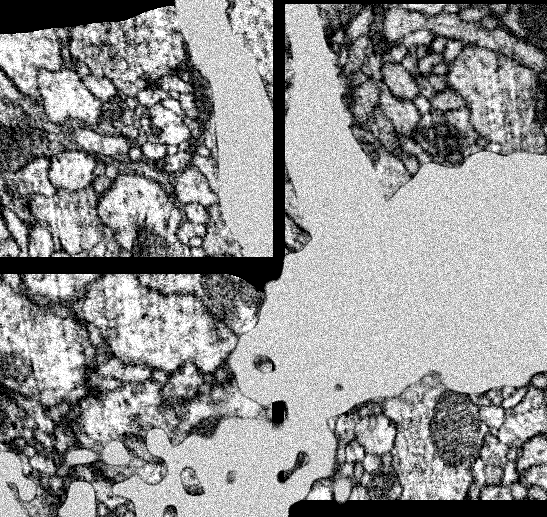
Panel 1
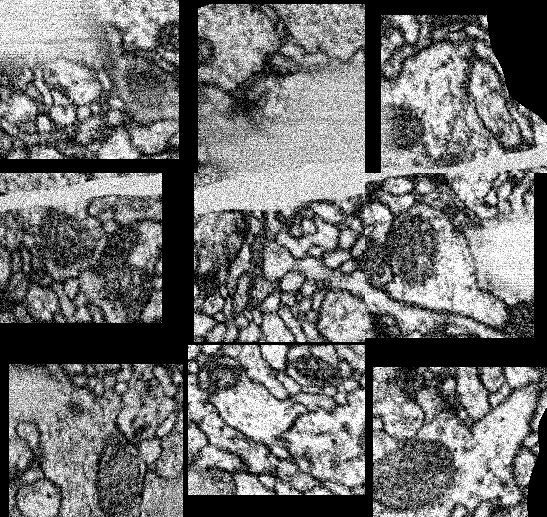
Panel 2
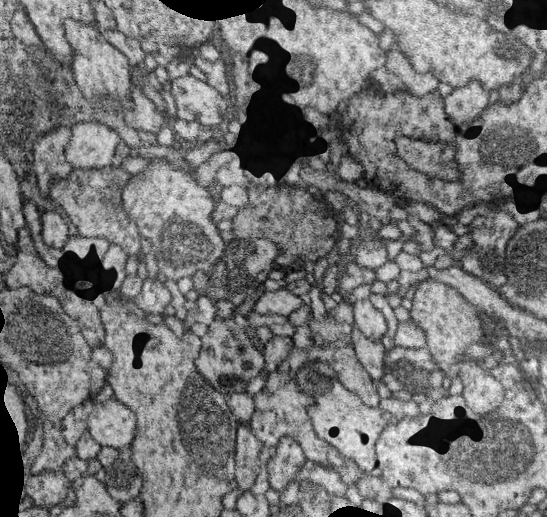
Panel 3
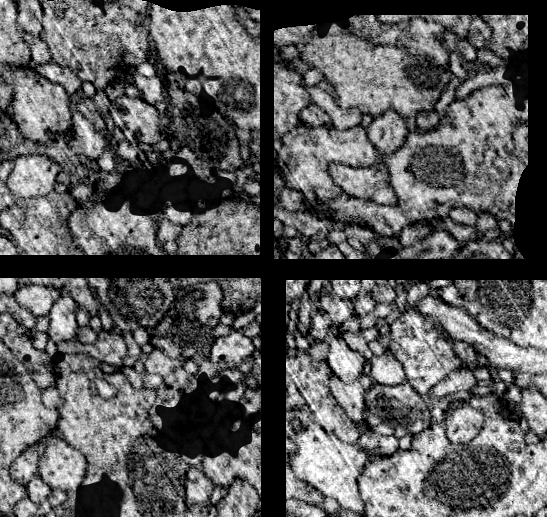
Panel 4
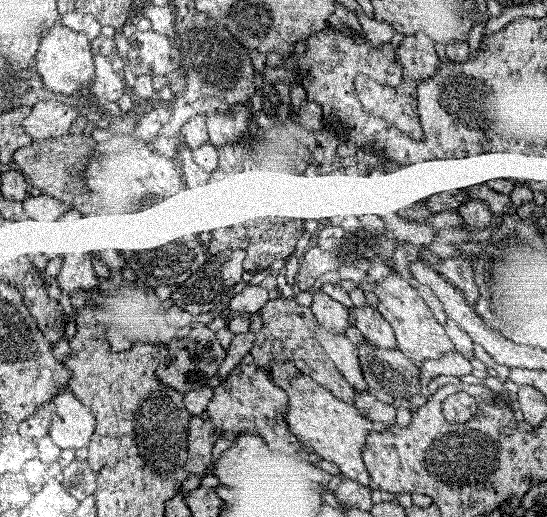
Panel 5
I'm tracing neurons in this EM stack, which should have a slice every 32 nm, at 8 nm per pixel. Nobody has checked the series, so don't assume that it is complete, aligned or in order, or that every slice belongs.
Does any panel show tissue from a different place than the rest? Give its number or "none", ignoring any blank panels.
none

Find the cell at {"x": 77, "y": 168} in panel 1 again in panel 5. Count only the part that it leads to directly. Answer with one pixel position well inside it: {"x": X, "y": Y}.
{"x": 50, "y": 120}

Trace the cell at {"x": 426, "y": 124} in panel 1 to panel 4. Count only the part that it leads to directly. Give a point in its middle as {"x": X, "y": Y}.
{"x": 389, "y": 405}

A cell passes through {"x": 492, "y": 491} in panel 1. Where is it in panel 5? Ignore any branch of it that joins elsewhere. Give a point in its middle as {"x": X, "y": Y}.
{"x": 206, "y": 507}

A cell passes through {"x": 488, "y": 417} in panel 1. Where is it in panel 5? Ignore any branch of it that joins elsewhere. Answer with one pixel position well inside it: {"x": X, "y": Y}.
{"x": 196, "y": 401}

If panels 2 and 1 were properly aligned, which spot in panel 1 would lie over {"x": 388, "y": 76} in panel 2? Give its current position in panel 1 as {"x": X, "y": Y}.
{"x": 219, "y": 385}

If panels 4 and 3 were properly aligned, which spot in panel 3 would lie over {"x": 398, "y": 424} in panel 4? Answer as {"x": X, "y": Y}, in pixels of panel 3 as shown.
{"x": 419, "y": 390}

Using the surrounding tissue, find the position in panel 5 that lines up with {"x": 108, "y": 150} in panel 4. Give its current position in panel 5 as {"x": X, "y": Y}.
{"x": 125, "y": 89}

